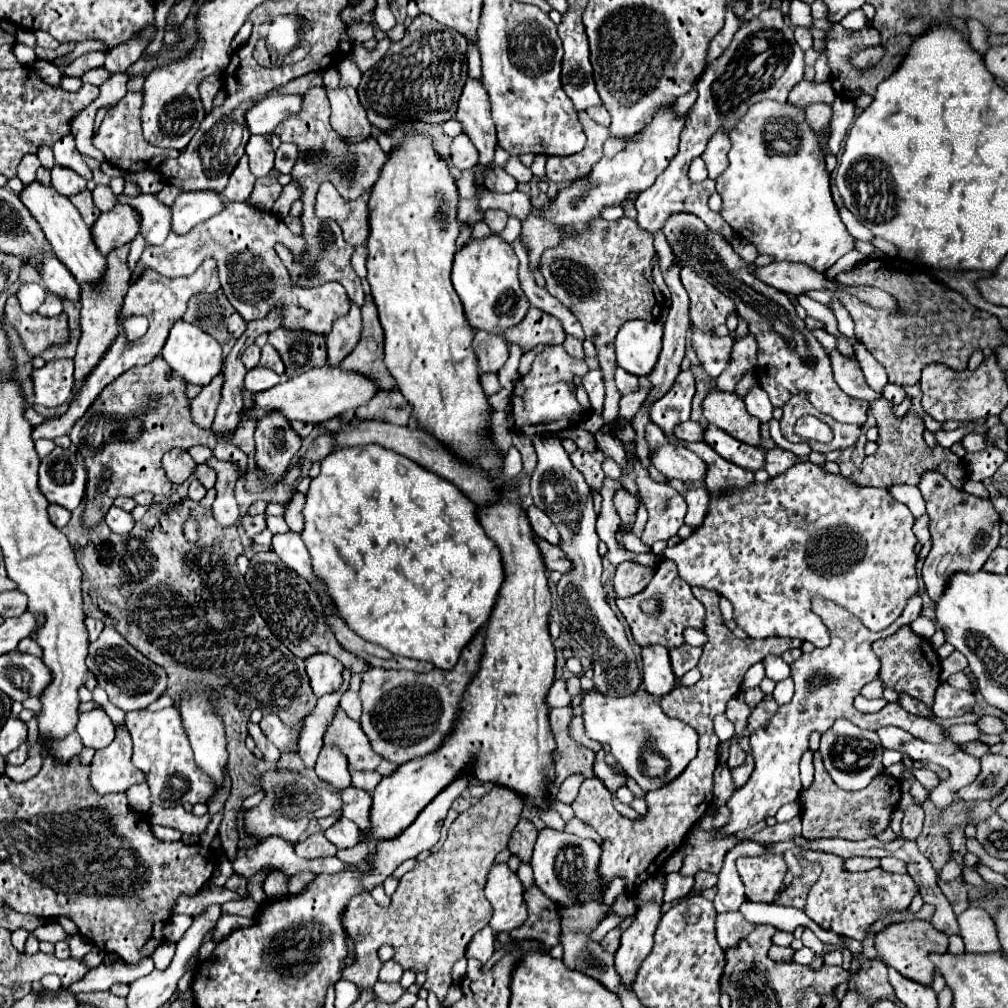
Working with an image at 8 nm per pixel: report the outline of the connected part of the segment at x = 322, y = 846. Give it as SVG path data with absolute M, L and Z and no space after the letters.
M322 833L310 835L308 839L300 841L296 847L296 855L304 859L318 859L318 857L330 857L336 855L336 847L328 843L328 839Z

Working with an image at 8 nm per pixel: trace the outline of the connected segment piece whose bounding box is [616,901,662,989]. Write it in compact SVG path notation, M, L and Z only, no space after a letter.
M642 903L634 915L632 925L622 933L620 949L616 951L616 971L622 983L630 989L640 963L646 959L654 945L654 933L662 917L662 903Z

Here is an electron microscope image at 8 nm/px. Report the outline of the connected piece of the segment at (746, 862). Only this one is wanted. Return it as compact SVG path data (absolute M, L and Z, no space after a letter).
M758 855L736 859L736 869L746 887L746 899L754 903L772 903L780 893L788 865L782 855Z

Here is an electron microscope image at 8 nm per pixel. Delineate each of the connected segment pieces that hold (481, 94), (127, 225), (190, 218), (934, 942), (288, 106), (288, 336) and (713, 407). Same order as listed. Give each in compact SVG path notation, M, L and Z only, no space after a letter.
M476 79L466 81L464 93L458 103L456 121L460 121L462 133L468 135L478 149L480 159L474 167L474 177L476 177L476 185L480 185L480 189L482 189L484 187L482 169L484 169L484 165L490 165L494 159L496 129L494 129L494 121L490 117L488 93L480 81L476 81Z
M116 205L102 213L92 227L92 237L98 249L108 255L112 249L130 243L140 229L140 215L130 205Z
M190 191L182 193L172 203L172 231L184 235L194 229L198 223L204 223L208 217L220 213L224 207L222 199L214 191Z
M908 921L890 925L888 929L880 931L876 935L876 949L882 957L882 961L888 967L894 967L904 977L920 983L920 985L932 985L934 979L934 965L928 961L928 953L946 953L948 951L948 937L940 931L936 931L930 921Z
M300 95L264 97L252 109L248 109L248 113L246 113L246 125L248 125L250 133L268 135L286 117L298 113L300 111L300 103L302 103Z
M276 329L268 333L268 341L280 353L286 365L286 377L292 379L308 369L326 365L326 343L322 335Z
M712 389L712 393L704 399L704 417L708 419L708 423L720 427L734 439L752 447L762 447L760 421L748 415L748 411L744 409L744 401L736 393Z

